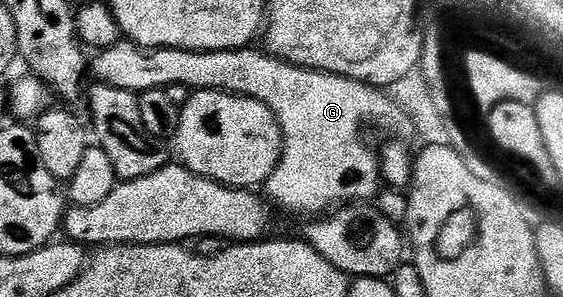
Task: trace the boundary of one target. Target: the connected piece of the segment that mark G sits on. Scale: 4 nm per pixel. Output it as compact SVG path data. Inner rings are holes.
M122 41L106 47L97 60L92 60L91 75L97 83L105 83L115 89L140 93L164 91L171 85L183 85L193 91L230 91L232 95L246 95L263 101L279 121L281 130L281 160L263 185L264 194L274 208L289 215L324 217L342 207L361 205L376 200L383 187L381 164L376 150L365 144L361 130L374 123L385 127L397 115L398 104L388 99L384 90L368 87L342 75L326 75L323 71L309 71L305 67L292 67L282 59L275 59L264 50L243 51L184 51L174 47L142 49L136 43Z

